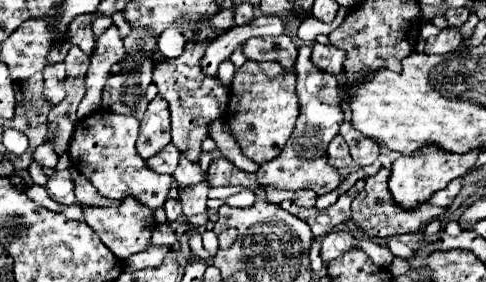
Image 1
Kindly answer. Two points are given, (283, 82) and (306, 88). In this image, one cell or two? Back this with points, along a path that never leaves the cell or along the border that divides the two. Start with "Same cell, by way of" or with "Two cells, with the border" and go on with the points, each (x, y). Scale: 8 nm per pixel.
Two cells, with the border (269, 161), (279, 156), (281, 150), (285, 147), (287, 140), (293, 134), (297, 118), (300, 114), (299, 97), (296, 93), (297, 73), (294, 67)

